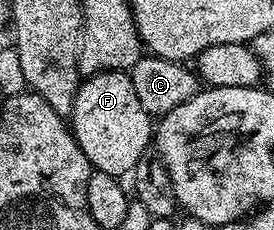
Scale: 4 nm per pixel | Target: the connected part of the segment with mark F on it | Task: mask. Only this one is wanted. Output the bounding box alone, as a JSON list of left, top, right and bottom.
[70,72,154,178]

